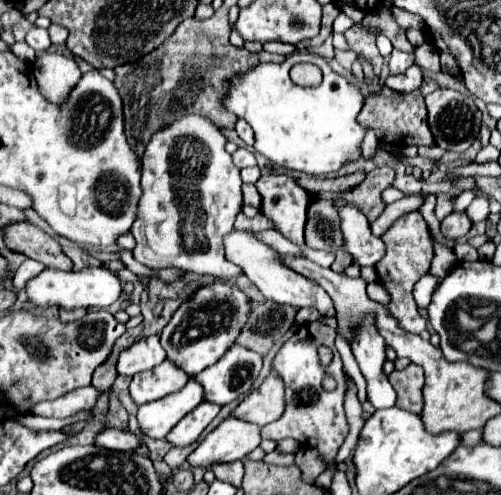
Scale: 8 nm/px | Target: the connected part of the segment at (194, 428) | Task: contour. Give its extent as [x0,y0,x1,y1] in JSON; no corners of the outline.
[167,403,219,447]

